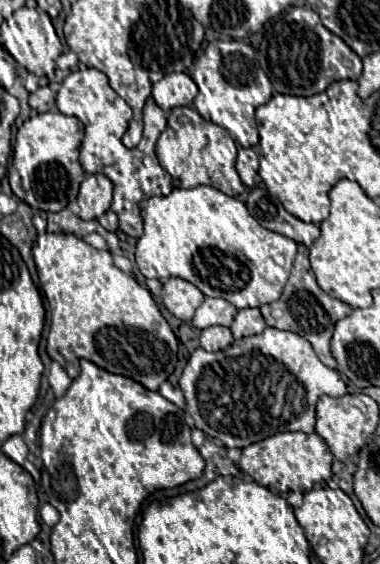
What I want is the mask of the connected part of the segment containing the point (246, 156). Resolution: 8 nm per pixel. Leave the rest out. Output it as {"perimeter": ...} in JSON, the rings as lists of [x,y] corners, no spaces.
{"perimeter":[[[239,148],[239,156],[237,156],[237,172],[239,178],[245,186],[253,188],[255,184],[255,176],[259,170],[259,156],[253,148]]]}

